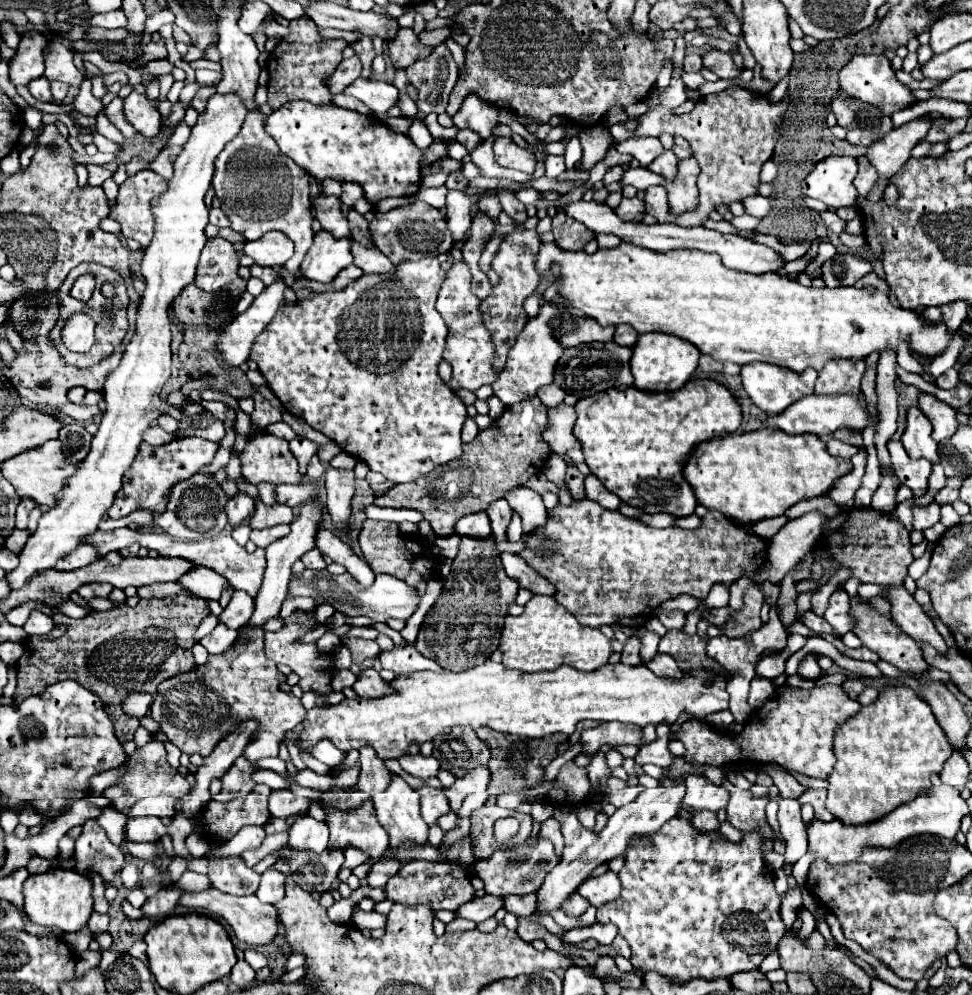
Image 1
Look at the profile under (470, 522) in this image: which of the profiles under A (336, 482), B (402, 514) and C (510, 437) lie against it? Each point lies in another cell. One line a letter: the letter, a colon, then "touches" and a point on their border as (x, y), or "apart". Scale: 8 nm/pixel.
A: apart
B: apart
C: touches (466, 515)

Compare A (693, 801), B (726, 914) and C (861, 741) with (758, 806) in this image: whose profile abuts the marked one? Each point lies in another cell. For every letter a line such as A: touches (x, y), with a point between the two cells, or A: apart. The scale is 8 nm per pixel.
A: touches (728, 793)
B: touches (756, 831)
C: apart

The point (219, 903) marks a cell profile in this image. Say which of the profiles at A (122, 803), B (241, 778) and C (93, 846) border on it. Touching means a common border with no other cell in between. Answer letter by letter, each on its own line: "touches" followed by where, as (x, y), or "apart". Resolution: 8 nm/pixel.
A: apart
B: apart
C: apart

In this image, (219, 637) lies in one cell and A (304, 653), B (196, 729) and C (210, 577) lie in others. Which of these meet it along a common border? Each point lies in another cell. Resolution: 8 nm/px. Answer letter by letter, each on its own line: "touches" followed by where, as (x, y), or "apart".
A: apart
B: touches (227, 647)
C: apart

